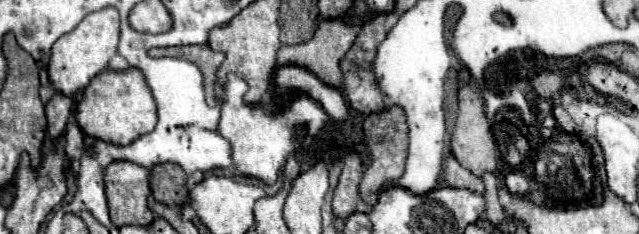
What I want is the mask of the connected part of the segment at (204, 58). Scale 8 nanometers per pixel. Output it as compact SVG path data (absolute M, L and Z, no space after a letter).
M177 46L177 48L153 48L149 56L175 56L193 62L203 72L203 86L209 106L215 106L215 84L217 84L217 68L225 60L223 52L215 52L209 46Z

